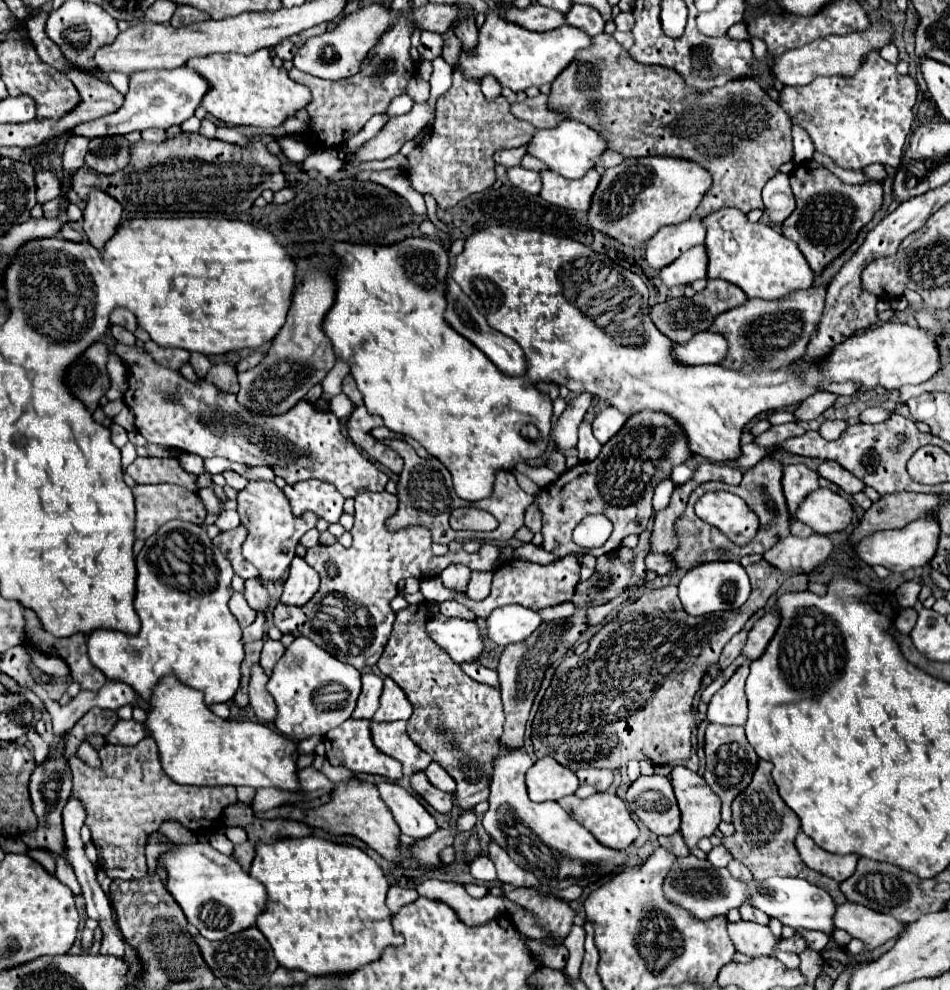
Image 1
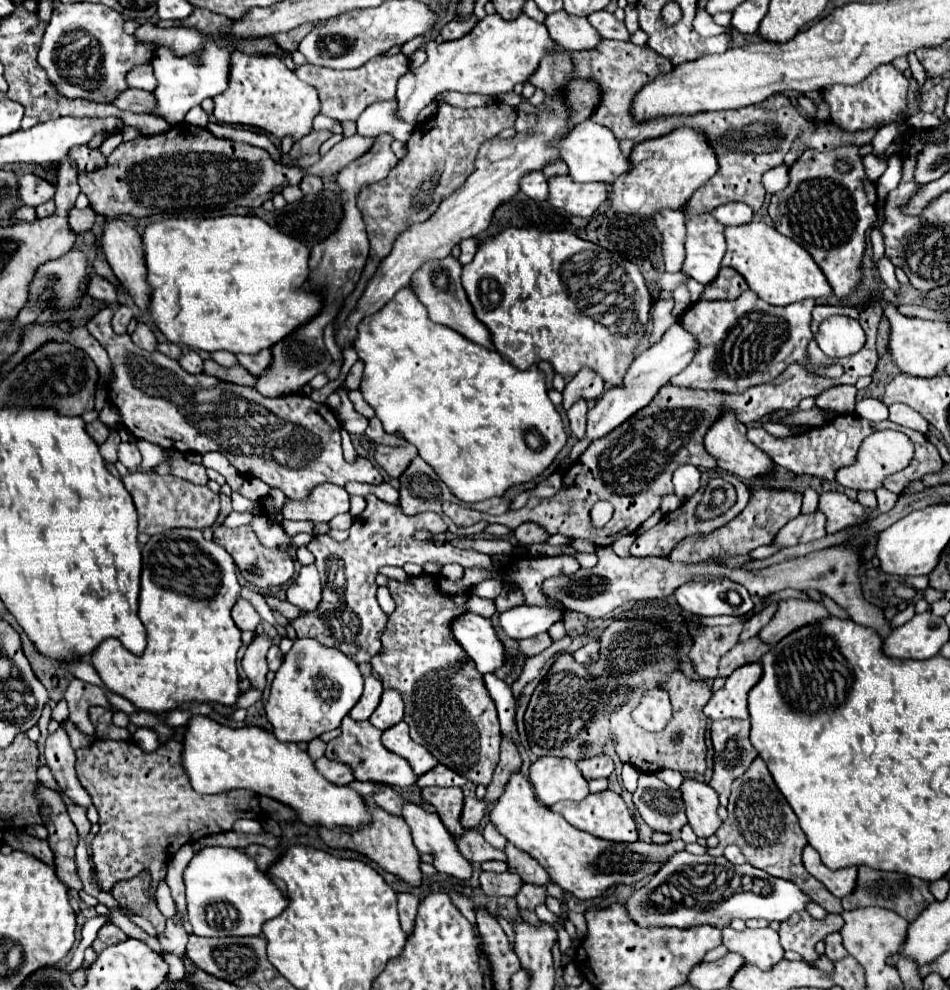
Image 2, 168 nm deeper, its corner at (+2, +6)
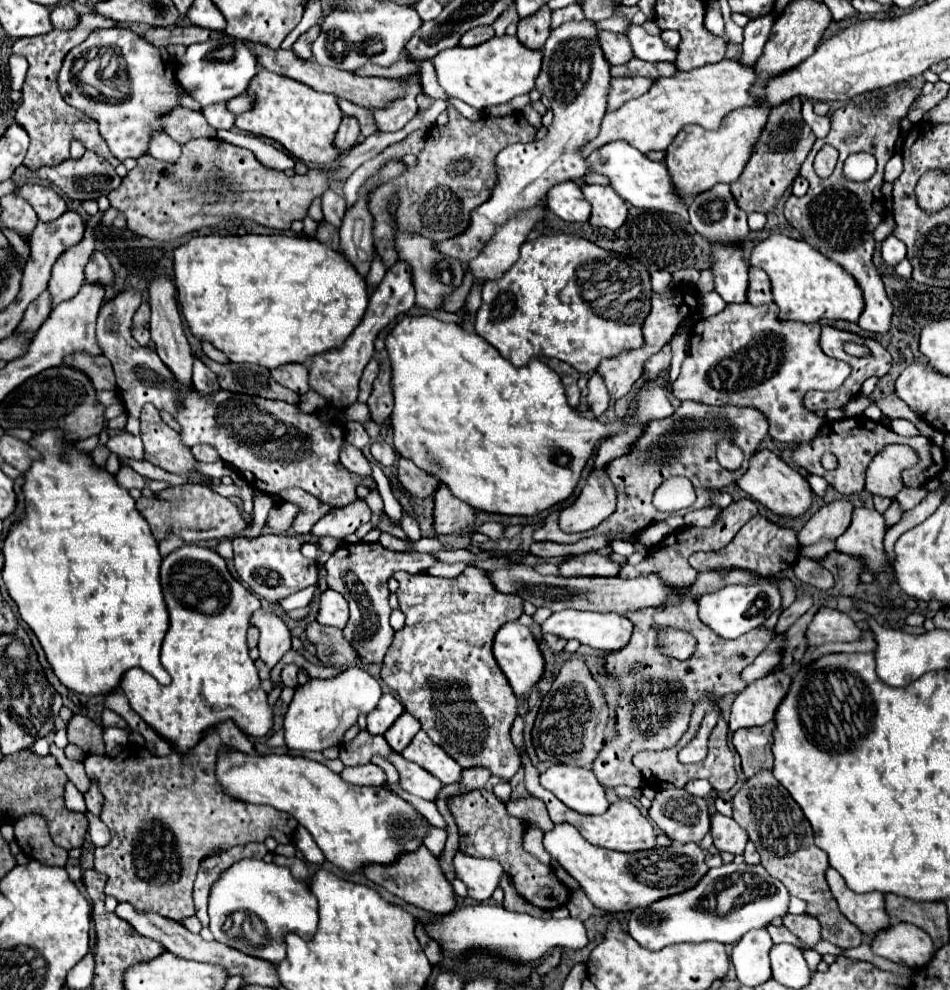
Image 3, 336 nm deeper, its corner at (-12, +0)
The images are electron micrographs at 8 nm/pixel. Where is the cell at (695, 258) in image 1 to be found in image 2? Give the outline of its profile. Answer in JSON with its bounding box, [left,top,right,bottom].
[681,208,725,286]

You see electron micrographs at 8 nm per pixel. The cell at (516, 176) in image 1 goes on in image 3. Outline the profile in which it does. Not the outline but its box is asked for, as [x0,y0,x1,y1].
[545,182,591,222]

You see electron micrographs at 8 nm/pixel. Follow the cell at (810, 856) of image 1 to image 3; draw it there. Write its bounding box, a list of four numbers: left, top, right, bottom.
[825,868,891,936]

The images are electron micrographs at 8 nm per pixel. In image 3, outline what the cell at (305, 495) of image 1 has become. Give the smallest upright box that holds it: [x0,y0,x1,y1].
[311,498,371,540]

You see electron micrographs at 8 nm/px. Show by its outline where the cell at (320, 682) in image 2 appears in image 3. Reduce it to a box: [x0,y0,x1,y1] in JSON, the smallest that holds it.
[283,666,381,752]

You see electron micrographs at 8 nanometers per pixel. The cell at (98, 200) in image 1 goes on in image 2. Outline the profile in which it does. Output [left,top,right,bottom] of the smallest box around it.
[101,218,151,312]

